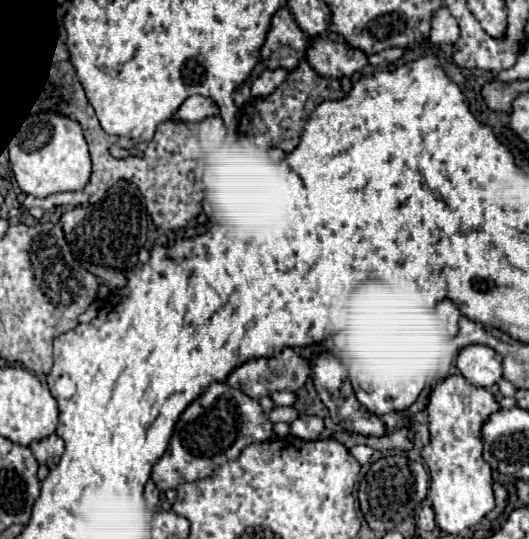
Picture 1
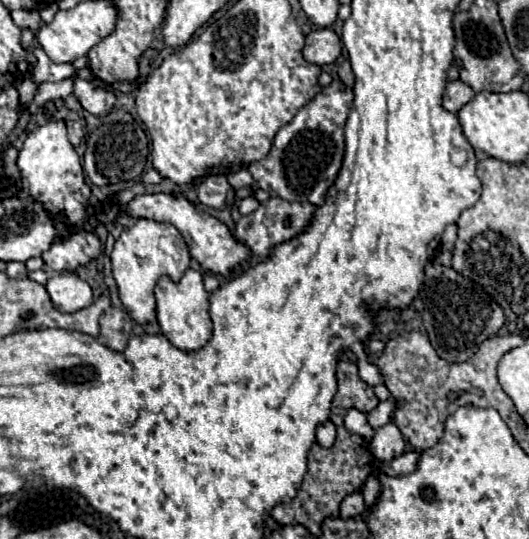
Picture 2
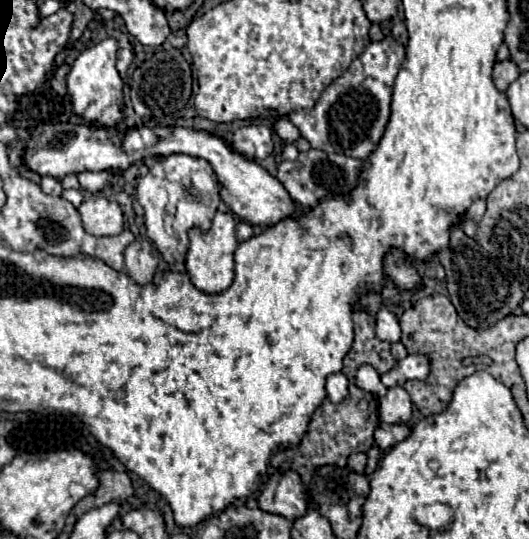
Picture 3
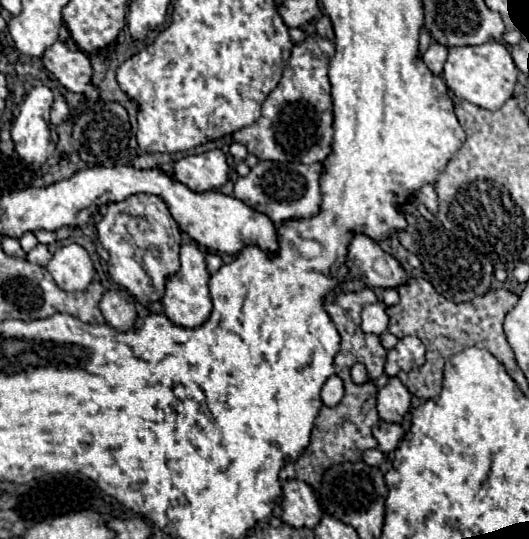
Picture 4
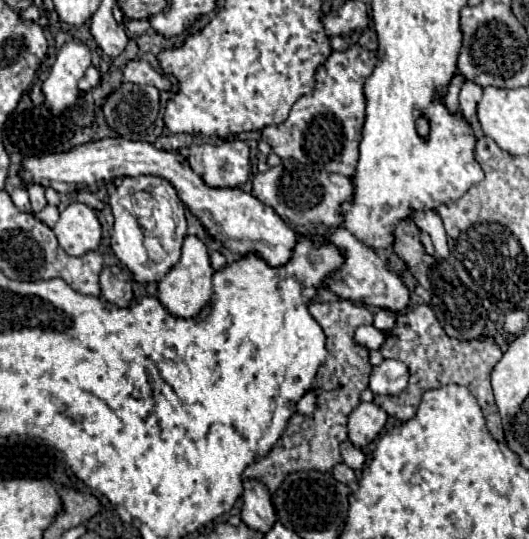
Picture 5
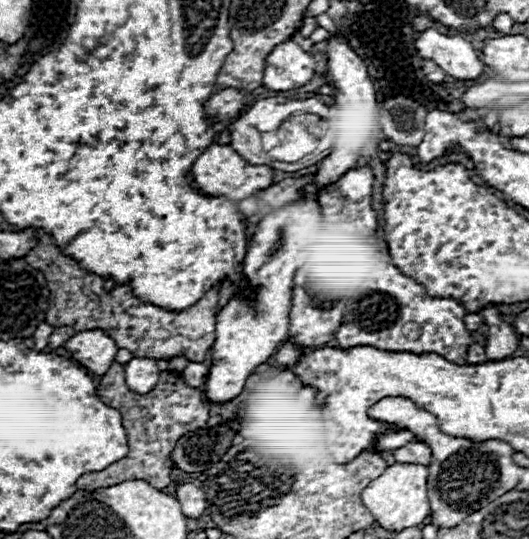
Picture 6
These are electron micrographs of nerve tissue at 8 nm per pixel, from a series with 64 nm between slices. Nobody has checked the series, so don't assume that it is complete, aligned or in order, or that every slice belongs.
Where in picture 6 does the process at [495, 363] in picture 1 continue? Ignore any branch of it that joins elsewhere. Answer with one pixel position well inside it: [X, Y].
[287, 67]

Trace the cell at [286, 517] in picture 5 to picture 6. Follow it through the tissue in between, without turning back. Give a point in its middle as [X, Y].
[13, 301]

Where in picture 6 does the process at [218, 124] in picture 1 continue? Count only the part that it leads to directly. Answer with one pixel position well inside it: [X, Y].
[92, 350]

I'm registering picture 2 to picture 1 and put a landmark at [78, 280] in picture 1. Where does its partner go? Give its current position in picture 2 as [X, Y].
[476, 261]

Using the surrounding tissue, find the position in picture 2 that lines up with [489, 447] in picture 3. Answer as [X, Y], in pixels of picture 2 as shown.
[484, 474]

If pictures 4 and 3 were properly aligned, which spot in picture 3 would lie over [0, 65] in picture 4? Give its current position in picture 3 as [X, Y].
[77, 0]

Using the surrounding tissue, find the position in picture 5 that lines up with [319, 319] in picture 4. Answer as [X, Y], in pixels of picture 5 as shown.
[309, 328]

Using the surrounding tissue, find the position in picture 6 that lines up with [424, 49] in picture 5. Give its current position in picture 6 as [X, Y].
[468, 407]

